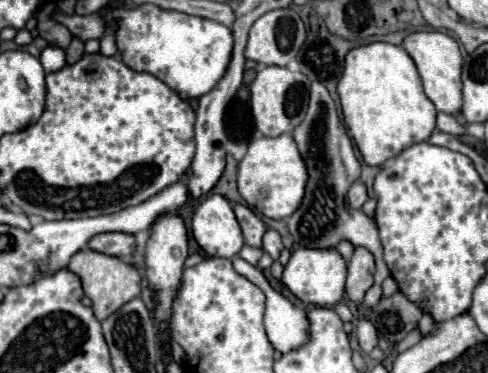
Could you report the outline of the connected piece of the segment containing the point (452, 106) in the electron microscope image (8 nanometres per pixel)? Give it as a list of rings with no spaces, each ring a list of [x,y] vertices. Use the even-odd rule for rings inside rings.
[[[414,32],[404,40],[404,50],[414,60],[422,82],[424,92],[432,100],[438,112],[446,112],[452,116],[460,116],[462,110],[462,54],[454,38],[450,38],[444,32]]]

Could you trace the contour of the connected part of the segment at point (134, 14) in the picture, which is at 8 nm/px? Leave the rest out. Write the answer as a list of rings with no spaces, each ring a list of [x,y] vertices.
[[[144,4],[144,6],[132,8],[132,10],[128,10],[128,8],[104,10],[104,14],[106,14],[106,24],[110,24],[112,20],[118,22],[116,44],[118,44],[118,50],[122,52],[122,60],[136,72],[154,74],[164,84],[168,84],[174,92],[178,92],[184,100],[200,98],[206,92],[210,92],[210,88],[214,88],[214,84],[224,76],[224,72],[230,64],[234,40],[232,40],[230,28],[226,28],[220,22],[198,18],[198,16],[188,16],[188,14],[174,12],[174,10],[162,10],[152,4]]]

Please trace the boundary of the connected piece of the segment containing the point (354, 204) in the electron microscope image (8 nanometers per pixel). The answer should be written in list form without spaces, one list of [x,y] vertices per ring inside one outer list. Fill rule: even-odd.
[[[358,180],[358,182],[354,182],[352,186],[350,186],[350,190],[348,190],[348,196],[346,196],[346,202],[348,202],[348,206],[350,208],[362,208],[364,206],[364,202],[368,200],[368,194],[366,194],[366,186]]]

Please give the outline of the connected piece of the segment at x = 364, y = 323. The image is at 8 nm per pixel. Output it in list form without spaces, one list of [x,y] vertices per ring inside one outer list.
[[[360,318],[358,326],[356,326],[356,334],[358,334],[358,342],[362,346],[364,352],[370,352],[376,344],[378,344],[378,336],[376,336],[376,328],[370,320]]]

